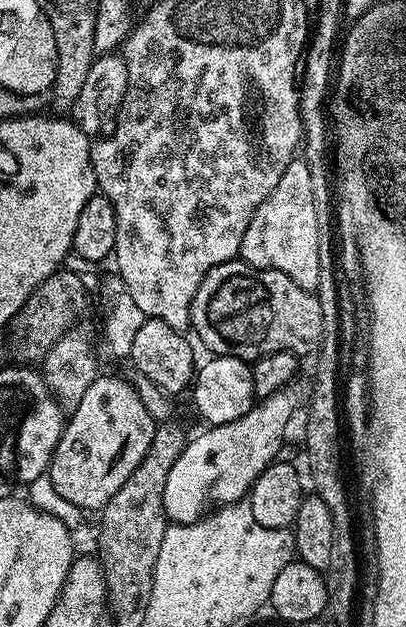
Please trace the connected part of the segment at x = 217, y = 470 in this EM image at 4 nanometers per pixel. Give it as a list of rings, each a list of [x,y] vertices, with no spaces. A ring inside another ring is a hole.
[[[296,385],[284,386],[279,392],[260,399],[246,414],[239,416],[239,420],[231,420],[227,424],[209,426],[202,434],[188,439],[171,472],[167,475],[166,487],[163,491],[163,504],[168,521],[173,524],[186,526],[205,517],[214,508],[229,506],[232,502],[240,502],[248,495],[258,476],[269,467],[272,462],[278,461],[281,450],[280,438],[284,436],[297,405],[302,405],[303,394],[296,390]]]

